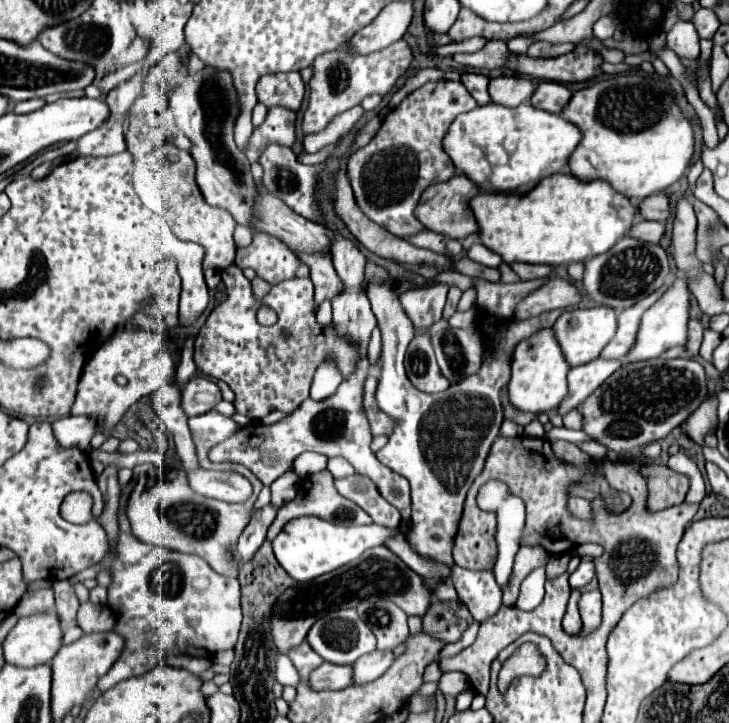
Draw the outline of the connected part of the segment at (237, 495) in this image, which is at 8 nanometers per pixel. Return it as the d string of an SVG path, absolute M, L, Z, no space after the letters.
M192 469L186 471L192 490L205 497L242 503L252 495L252 485L246 477L234 471L214 471L214 469Z

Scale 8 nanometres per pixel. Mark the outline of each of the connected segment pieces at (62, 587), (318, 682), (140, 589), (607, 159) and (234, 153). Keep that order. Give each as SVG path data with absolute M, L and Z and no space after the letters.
M54 581L52 589L54 589L54 595L56 595L56 609L58 609L58 615L60 615L62 623L64 625L74 623L80 603L76 599L72 581Z
M322 663L310 673L308 679L308 687L312 691L336 691L346 689L348 685L352 685L352 669L338 667L334 663Z
M118 507L118 527L120 527L120 533L116 539L114 553L98 563L98 567L100 567L98 571L108 569L112 573L106 607L114 613L114 619L116 619L114 631L120 633L124 639L124 649L122 649L124 653L110 667L110 671L98 681L98 689L108 691L110 687L114 687L116 683L120 683L128 677L136 677L144 671L150 671L158 663L158 653L164 653L164 651L203 658L201 649L208 653L232 649L238 641L238 631L240 631L240 623L242 623L238 579L228 579L228 577L216 573L198 555L188 555L188 553L164 549L158 545L142 543L130 531L130 523L128 523L128 517L122 507Z
M628 71L584 87L572 95L570 103L562 109L562 117L570 119L570 123L582 131L582 143L578 143L574 155L570 155L570 173L578 175L578 179L606 179L614 191L626 195L628 199L640 201L668 189L684 175L694 153L690 121L676 107L670 83L658 73L648 75L644 71Z
M204 67L188 75L188 79L170 93L170 111L176 115L176 125L192 141L190 155L196 163L196 183L210 205L226 209L236 223L250 225L252 203L256 195L250 163L234 143L234 123L238 117L236 89L226 71Z

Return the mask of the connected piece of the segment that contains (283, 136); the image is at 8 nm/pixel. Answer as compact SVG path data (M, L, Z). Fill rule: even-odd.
M270 107L266 121L254 129L250 143L244 149L244 155L246 155L246 151L262 151L268 143L280 143L280 145L292 147L294 141L296 141L296 113L290 109L284 109L284 107Z

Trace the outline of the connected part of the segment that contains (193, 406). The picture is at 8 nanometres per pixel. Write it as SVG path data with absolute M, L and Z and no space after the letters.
M196 375L182 389L182 409L188 417L196 417L214 409L214 405L222 399L220 389L210 379Z

